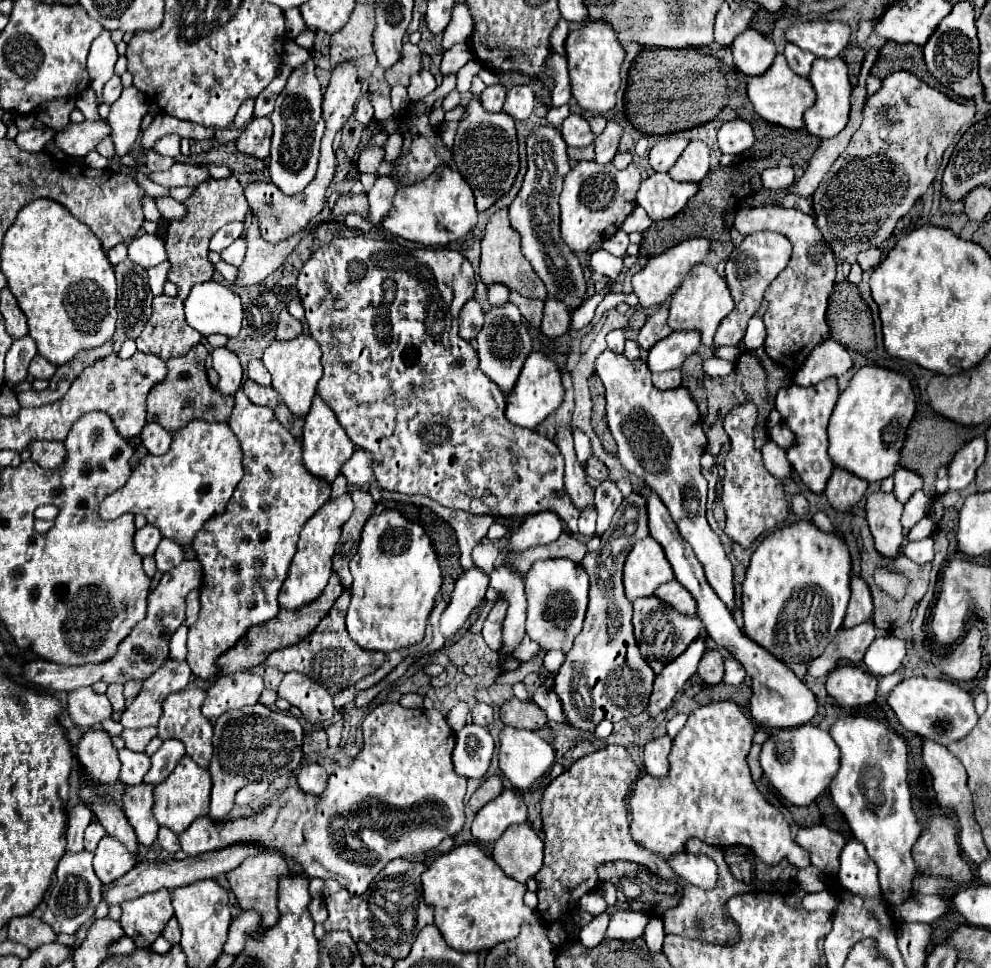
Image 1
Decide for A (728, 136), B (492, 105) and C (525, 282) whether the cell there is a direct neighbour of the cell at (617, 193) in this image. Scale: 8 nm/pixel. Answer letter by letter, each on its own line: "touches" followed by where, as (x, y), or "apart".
A: apart
B: apart
C: apart

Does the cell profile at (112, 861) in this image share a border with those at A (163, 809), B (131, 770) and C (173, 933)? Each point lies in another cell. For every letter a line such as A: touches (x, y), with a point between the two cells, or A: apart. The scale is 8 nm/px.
A: apart
B: apart
C: apart

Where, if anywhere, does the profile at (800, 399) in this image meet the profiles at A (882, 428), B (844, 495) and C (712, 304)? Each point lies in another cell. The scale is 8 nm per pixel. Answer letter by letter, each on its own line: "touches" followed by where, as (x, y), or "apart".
A: touches (826, 432)
B: touches (827, 479)
C: apart

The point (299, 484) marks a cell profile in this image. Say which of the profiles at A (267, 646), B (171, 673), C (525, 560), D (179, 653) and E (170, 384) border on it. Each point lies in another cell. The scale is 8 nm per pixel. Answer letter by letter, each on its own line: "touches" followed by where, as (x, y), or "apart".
A: touches (241, 637)
B: touches (190, 668)
C: apart
D: touches (186, 642)
E: touches (232, 409)

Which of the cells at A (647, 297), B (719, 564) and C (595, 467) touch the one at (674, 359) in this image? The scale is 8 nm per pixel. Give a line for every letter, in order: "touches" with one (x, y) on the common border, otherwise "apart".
A: apart
B: touches (648, 367)
C: apart

